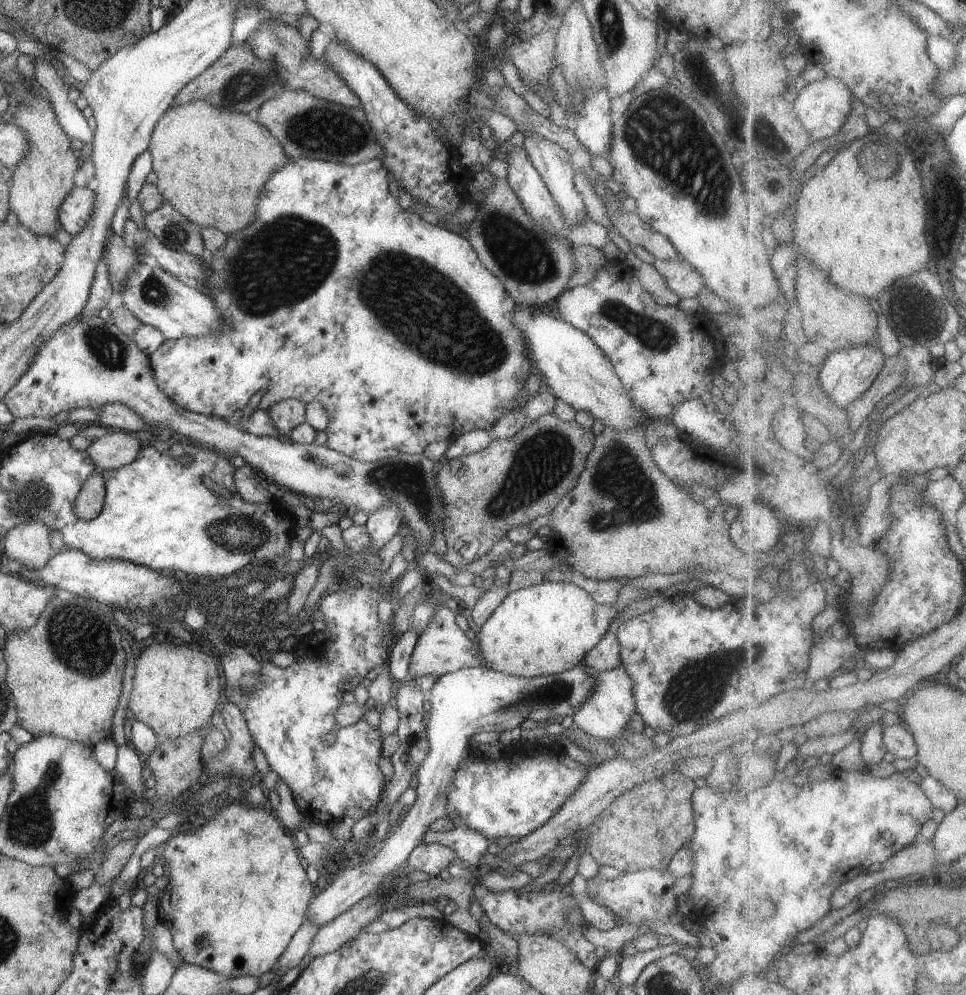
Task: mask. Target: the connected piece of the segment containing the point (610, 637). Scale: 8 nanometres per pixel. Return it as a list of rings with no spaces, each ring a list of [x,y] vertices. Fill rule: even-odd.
[[[610,631],[598,641],[590,652],[586,653],[582,664],[598,671],[611,671],[621,665],[621,646],[618,639]]]

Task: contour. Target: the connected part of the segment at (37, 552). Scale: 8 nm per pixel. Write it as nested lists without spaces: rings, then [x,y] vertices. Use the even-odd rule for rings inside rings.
[[[28,521],[15,525],[2,538],[2,551],[11,565],[7,569],[15,571],[16,565],[28,570],[43,569],[55,555],[50,539],[51,530],[41,522]]]

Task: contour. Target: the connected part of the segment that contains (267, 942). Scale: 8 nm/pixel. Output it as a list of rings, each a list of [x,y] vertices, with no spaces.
[[[244,795],[239,796],[234,802],[222,806],[216,813],[216,810],[206,809],[206,821],[198,832],[177,831],[167,841],[160,846],[158,852],[162,852],[161,862],[168,864],[170,872],[165,878],[166,883],[163,888],[162,898],[160,901],[160,922],[170,927],[173,936],[173,945],[177,948],[179,955],[184,963],[198,965],[199,967],[217,972],[218,974],[234,977],[254,977],[259,978],[262,974],[270,971],[282,952],[286,950],[292,937],[305,921],[308,907],[314,898],[314,886],[308,879],[306,871],[300,864],[300,856],[296,852],[294,846],[294,837],[284,828],[283,824],[278,820],[274,813],[268,813],[264,807],[255,807],[246,803]]]

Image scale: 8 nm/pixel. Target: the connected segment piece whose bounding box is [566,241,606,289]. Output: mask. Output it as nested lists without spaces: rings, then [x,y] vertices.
[[[582,241],[571,244],[571,259],[573,260],[573,273],[569,276],[566,283],[566,289],[577,287],[578,285],[586,284],[595,273],[596,269],[602,267],[605,262],[605,256],[601,249],[586,245]]]

